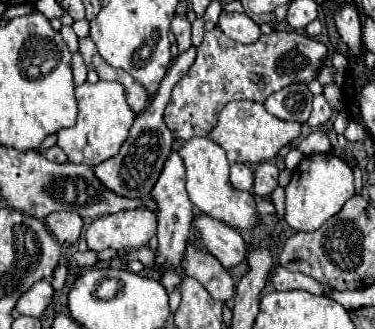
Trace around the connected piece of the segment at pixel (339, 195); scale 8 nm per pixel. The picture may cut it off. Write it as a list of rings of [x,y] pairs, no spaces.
[[[309,154],[299,162],[285,186],[285,222],[293,230],[317,230],[325,220],[335,216],[353,194],[353,170],[343,158],[335,154]]]

